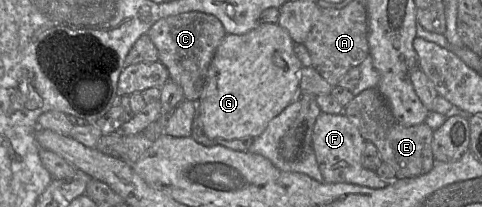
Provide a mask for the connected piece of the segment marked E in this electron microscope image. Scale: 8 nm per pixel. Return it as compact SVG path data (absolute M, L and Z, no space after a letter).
M377 88L365 89L354 96L344 107L343 114L355 123L365 141L370 141L377 147L382 162L392 168L396 179L417 177L433 168L433 130L424 122L410 127L401 125Z

